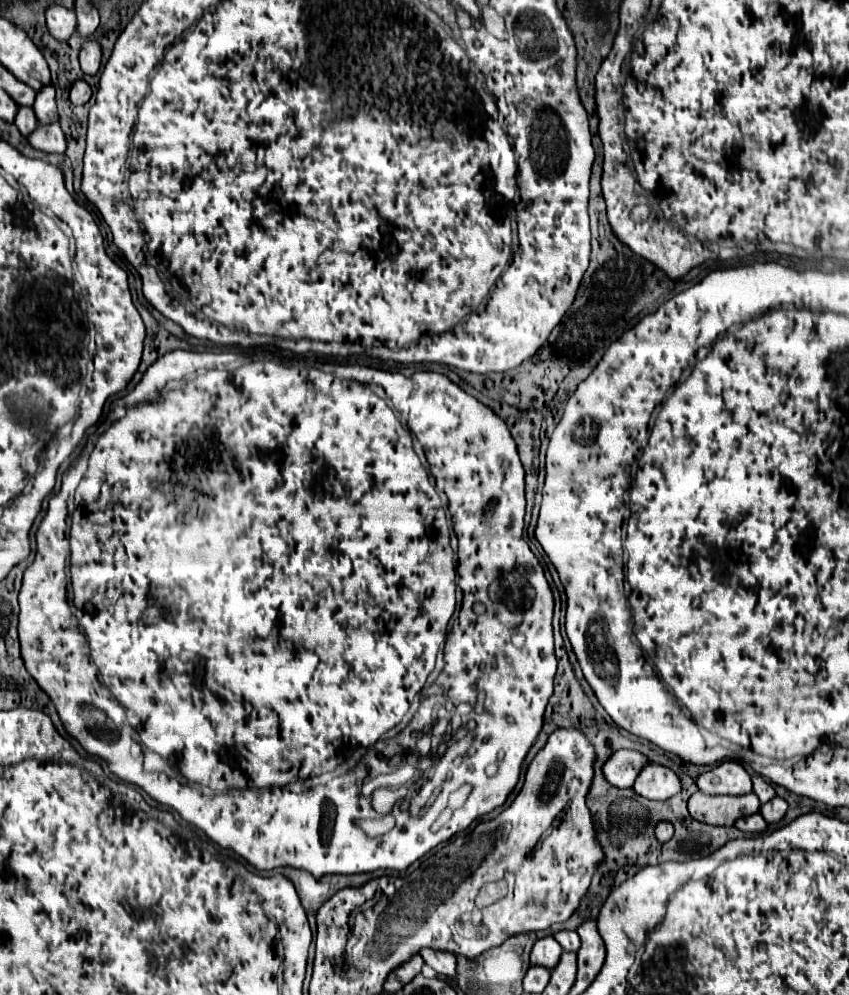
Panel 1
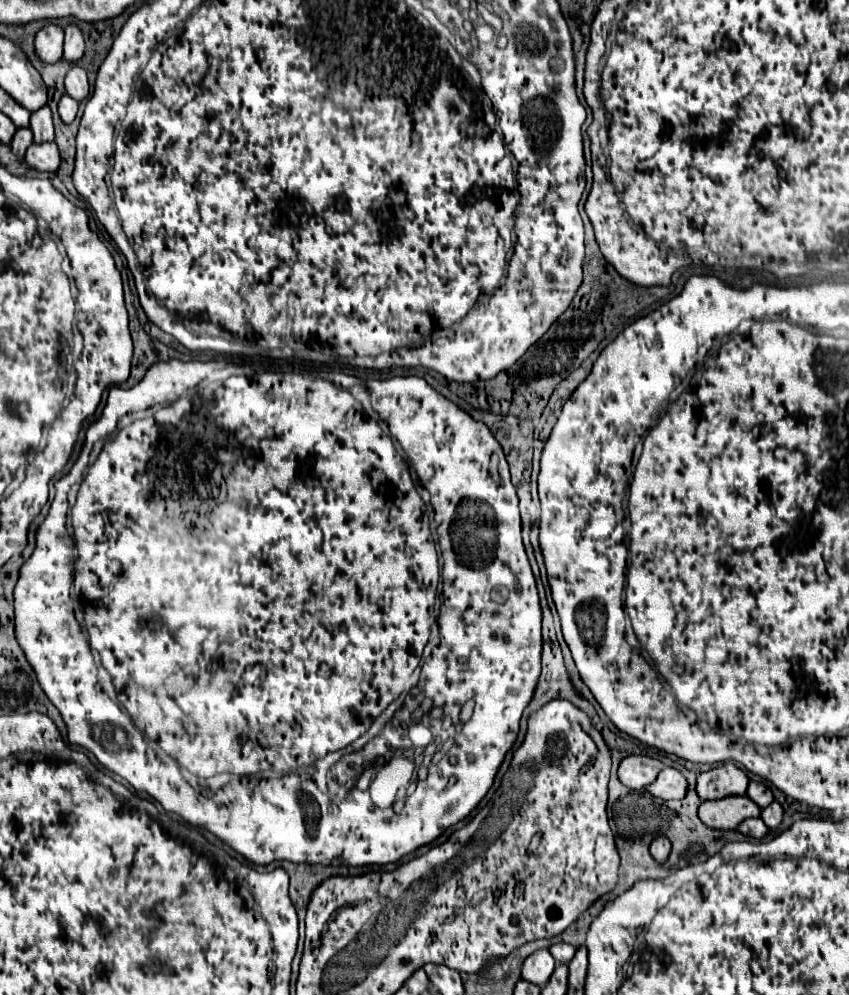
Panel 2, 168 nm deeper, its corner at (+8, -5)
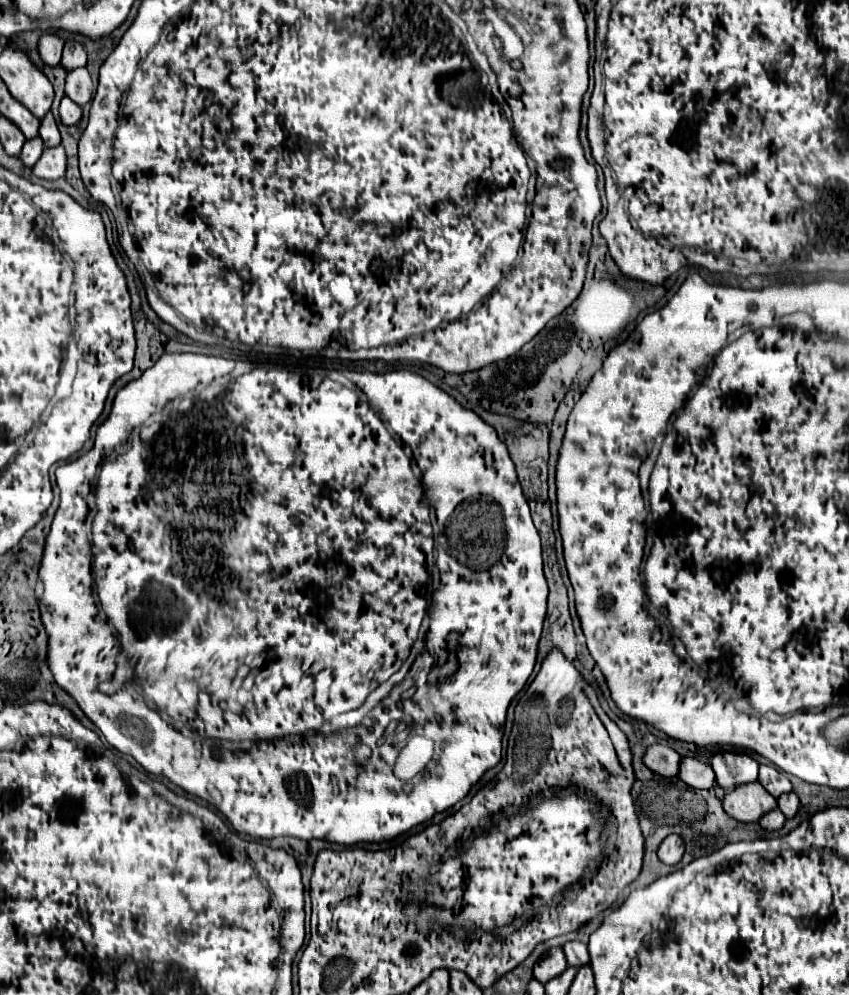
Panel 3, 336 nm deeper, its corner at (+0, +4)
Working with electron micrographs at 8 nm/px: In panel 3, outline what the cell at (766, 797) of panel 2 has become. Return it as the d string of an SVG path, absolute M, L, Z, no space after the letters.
M761 765L761 767L759 767L759 783L761 783L775 799L777 799L779 795L791 791L791 783L789 783L787 773L783 773L783 771L775 769L775 767L769 767L769 765Z

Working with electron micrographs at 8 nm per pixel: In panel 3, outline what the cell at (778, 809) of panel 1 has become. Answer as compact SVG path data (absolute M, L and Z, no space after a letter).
M791 791L791 793L785 793L785 795L781 795L779 799L777 799L777 805L779 805L779 809L781 809L781 813L787 817L787 819L791 819L791 817L795 817L795 813L797 813L797 809L799 809L799 797Z

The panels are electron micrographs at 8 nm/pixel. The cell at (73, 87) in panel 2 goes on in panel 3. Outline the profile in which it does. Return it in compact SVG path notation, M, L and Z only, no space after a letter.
M77 67L67 73L65 95L71 97L79 105L85 105L93 97L93 81L85 67Z

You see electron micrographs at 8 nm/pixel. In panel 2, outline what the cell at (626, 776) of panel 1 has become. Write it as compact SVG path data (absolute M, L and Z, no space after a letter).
M627 756L619 766L619 780L633 790L641 790L647 784L655 782L659 772L663 770L663 762L649 756Z

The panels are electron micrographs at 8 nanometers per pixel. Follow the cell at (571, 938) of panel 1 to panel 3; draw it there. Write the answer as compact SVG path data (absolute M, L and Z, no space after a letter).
M567 941L563 945L567 963L573 967L581 967L583 963L589 963L589 953L587 953L587 945L581 941Z

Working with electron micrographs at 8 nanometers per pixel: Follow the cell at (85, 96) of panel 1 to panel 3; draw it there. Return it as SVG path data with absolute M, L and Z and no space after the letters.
M63 97L61 105L59 105L59 115L65 125L77 125L81 119L81 107L75 101L71 101L69 97Z

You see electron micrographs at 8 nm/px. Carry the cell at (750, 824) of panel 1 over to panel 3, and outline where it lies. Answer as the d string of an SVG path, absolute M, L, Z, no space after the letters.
M773 809L773 811L765 813L765 815L759 819L759 825L761 825L763 829L767 829L767 831L781 829L783 823L785 823L785 817L783 817L783 813L781 813L779 809Z

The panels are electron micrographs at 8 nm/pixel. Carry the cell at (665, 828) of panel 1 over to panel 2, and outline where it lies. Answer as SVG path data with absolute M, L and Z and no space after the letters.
M657 836L653 842L651 842L651 856L663 864L667 862L667 856L671 854L671 842L665 838L665 836Z

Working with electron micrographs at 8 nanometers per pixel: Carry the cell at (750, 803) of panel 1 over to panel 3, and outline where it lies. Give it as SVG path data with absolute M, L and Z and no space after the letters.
M757 781L739 785L723 797L725 813L743 823L755 823L761 815L773 811L775 807L777 801Z

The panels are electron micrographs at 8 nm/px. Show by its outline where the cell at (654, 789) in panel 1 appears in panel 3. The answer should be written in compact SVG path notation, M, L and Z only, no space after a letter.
M683 757L679 765L679 781L693 789L711 789L715 785L715 773L711 771L711 765L701 763L693 757Z

